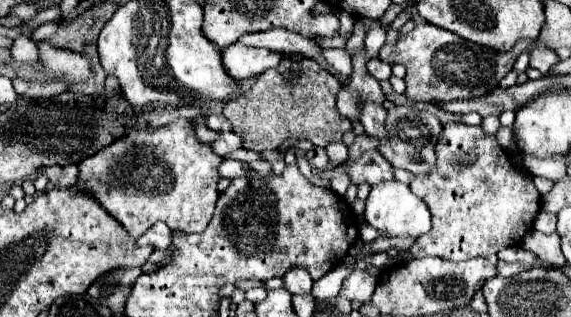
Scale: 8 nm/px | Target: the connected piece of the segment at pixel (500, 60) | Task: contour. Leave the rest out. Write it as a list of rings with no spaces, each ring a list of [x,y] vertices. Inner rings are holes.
[[[430,23],[416,25],[410,33],[402,35],[394,45],[384,45],[380,49],[380,59],[394,65],[402,63],[406,67],[406,97],[412,101],[452,101],[452,99],[472,99],[482,97],[498,87],[502,77],[506,77],[518,55],[534,45],[538,39],[522,39],[508,53],[500,53],[490,47],[466,41],[452,31],[438,29]]]

